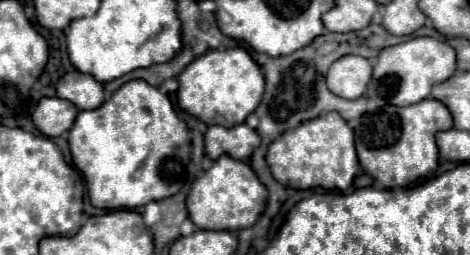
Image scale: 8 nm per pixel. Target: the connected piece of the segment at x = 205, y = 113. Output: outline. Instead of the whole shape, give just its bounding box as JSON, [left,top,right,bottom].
[178,48,264,126]

